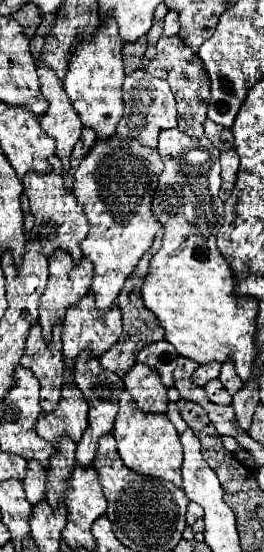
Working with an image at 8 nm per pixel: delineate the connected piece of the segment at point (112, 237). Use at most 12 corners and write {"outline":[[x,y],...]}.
{"outline":[[115,134],[75,172],[99,314],[161,228],[157,150]]}

